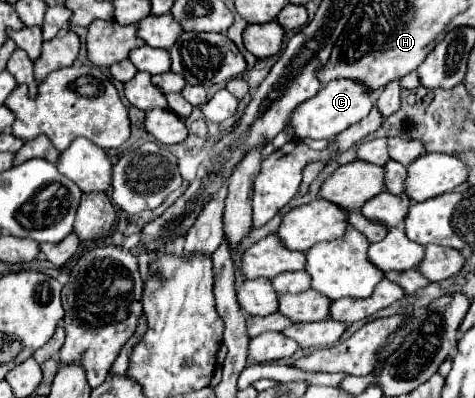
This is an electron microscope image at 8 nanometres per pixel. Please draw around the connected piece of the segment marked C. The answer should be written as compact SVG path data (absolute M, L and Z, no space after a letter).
M335 79L327 85L321 87L321 91L305 101L303 105L299 105L289 121L289 125L295 129L295 137L297 139L333 139L337 133L345 131L349 125L359 123L365 115L371 113L375 99L377 99L379 91L371 91L365 83L361 81L351 81L351 79Z

